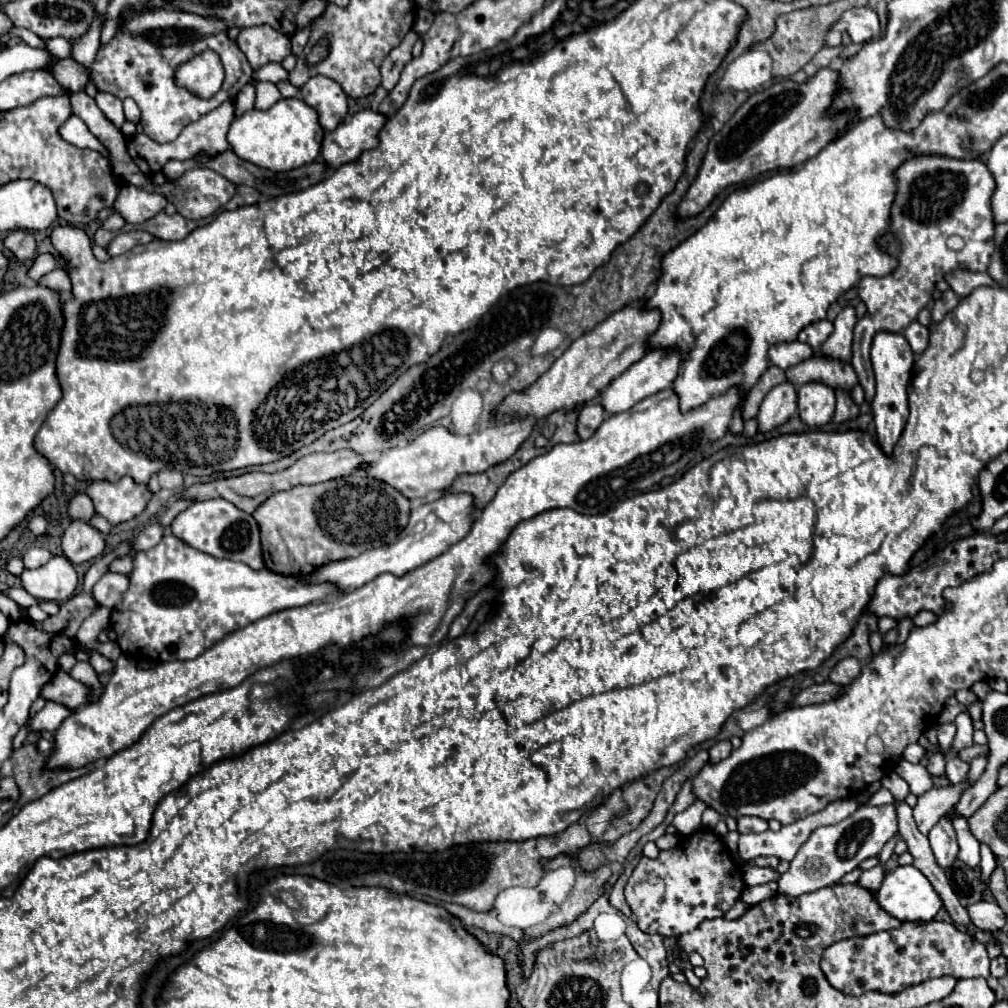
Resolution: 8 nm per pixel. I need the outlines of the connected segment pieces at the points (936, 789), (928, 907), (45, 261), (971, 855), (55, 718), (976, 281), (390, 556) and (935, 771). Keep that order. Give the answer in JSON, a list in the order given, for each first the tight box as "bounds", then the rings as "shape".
[{"bounds":[915,780,971,834],"shape":[[[963,780],[959,784],[949,784],[949,786],[933,786],[931,790],[927,790],[925,794],[921,794],[917,798],[915,804],[915,822],[917,828],[925,834],[929,834],[929,830],[933,828],[933,824],[937,824],[937,820],[941,816],[945,816],[945,812],[949,812],[961,798],[961,794],[971,786],[969,780]]]},{"bounds":[873,866,943,922],"shape":[[[897,866],[893,872],[885,874],[883,882],[881,882],[881,888],[873,892],[873,898],[887,914],[897,918],[899,922],[909,922],[909,920],[929,922],[929,920],[935,918],[935,914],[943,906],[941,898],[937,896],[933,886],[929,884],[925,874],[921,870],[917,870],[915,866]]]},{"bounds":[29,254,65,280],"shape":[[[41,254],[41,256],[33,262],[33,266],[29,268],[29,276],[31,276],[33,280],[39,280],[43,274],[51,272],[53,268],[65,268],[63,258],[55,258],[55,256],[51,256],[51,254]]]},{"bounds":[953,816,981,868],"shape":[[[957,816],[957,820],[953,820],[953,828],[957,832],[957,842],[959,842],[959,860],[963,864],[967,864],[969,868],[977,868],[979,860],[981,860],[979,858],[979,842],[969,832],[967,818]]]},{"bounds":[27,700,69,732],"shape":[[[49,700],[43,710],[39,710],[35,716],[29,718],[27,726],[31,732],[41,732],[41,730],[55,732],[61,726],[61,722],[65,720],[65,716],[69,716],[69,710],[61,708],[61,704],[53,704]]]},{"bounds":[945,270,993,298],"shape":[[[957,270],[945,276],[949,286],[959,298],[969,296],[975,288],[979,286],[993,286],[993,278],[987,272],[967,272],[967,270]]]},{"bounds":[307,494,473,594],"shape":[[[445,494],[431,504],[423,504],[419,508],[411,510],[409,524],[399,534],[399,540],[395,544],[365,550],[363,554],[359,554],[355,558],[329,562],[329,564],[321,566],[317,572],[309,574],[307,582],[313,582],[313,584],[331,582],[339,594],[345,594],[345,592],[351,592],[353,588],[359,588],[361,584],[367,584],[369,580],[373,580],[373,576],[379,576],[381,572],[405,576],[407,572],[441,556],[441,552],[445,552],[449,548],[449,544],[455,544],[457,540],[461,540],[461,536],[465,536],[465,528],[469,528],[471,522],[473,522],[473,496]]]},{"bounds":[927,754,945,776],"shape":[[[933,754],[929,756],[929,764],[927,770],[931,776],[945,776],[945,760],[941,754]]]}]

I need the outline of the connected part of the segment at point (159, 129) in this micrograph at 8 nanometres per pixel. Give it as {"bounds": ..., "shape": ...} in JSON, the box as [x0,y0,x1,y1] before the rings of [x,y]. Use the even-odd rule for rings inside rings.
{"bounds":[53,8,253,142],"shape":[[[135,8],[135,10],[131,10],[131,12],[127,12],[127,16],[123,18],[123,22],[121,22],[121,26],[117,28],[117,34],[107,42],[107,44],[103,44],[103,46],[99,46],[99,50],[97,50],[97,56],[95,56],[95,60],[93,60],[93,64],[91,64],[91,68],[87,70],[87,68],[83,68],[79,62],[75,62],[75,60],[71,60],[71,58],[65,58],[65,60],[57,60],[55,64],[53,64],[53,76],[57,78],[57,82],[61,84],[61,86],[65,86],[69,92],[79,92],[79,90],[85,90],[85,86],[89,84],[89,82],[93,82],[95,86],[97,86],[97,90],[99,92],[109,92],[109,94],[113,94],[113,96],[117,96],[117,98],[133,98],[135,102],[137,102],[137,106],[139,106],[139,110],[141,110],[141,126],[143,126],[143,132],[151,138],[151,140],[155,140],[155,142],[173,142],[179,134],[181,134],[181,130],[187,126],[187,124],[191,124],[191,122],[195,122],[195,120],[199,120],[201,116],[205,116],[205,114],[209,114],[211,110],[215,110],[219,104],[223,104],[225,100],[229,100],[229,98],[235,98],[237,94],[239,94],[239,90],[245,86],[245,84],[249,84],[251,82],[251,76],[253,76],[253,70],[251,70],[251,66],[249,66],[249,62],[247,62],[247,58],[245,58],[245,54],[241,52],[241,50],[237,50],[237,46],[235,44],[231,44],[231,40],[229,38],[215,38],[215,36],[221,36],[223,32],[227,32],[227,28],[225,28],[225,24],[223,24],[223,20],[217,20],[217,18],[203,18],[203,16],[193,16],[193,14],[187,14],[187,12],[177,12],[177,10],[163,10],[163,8],[145,8],[145,10],[141,10],[141,8]],[[209,36],[213,36],[215,38],[215,42],[217,42],[217,46],[215,46],[215,50],[213,52],[217,52],[219,56],[221,56],[221,62],[223,62],[223,68],[225,68],[225,82],[223,82],[223,86],[221,86],[221,90],[213,96],[213,98],[209,98],[209,100],[197,100],[193,94],[189,94],[189,92],[185,92],[185,88],[177,88],[175,84],[173,84],[173,72],[175,72],[175,68],[181,64],[181,62],[185,62],[185,60],[189,60],[191,56],[195,56],[195,54],[199,54],[199,52],[203,52],[203,50],[195,50],[195,44],[197,42],[201,42],[201,40],[205,40],[205,38],[209,38]]]}

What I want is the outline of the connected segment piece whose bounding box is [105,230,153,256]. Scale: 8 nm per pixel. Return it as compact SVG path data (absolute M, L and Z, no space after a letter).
M131 230L131 232L121 232L117 234L109 246L105 248L109 252L109 256L119 256L119 254L125 254L127 250L131 250L133 246L137 244L147 244L151 242L153 236L149 236L149 232L143 232L143 230Z

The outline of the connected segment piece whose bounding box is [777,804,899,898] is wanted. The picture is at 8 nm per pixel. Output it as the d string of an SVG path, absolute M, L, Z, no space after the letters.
M895 804L885 806L859 806L851 816L837 824L817 828L811 838L799 848L789 870L781 874L777 882L777 894L797 898L807 892L833 886L847 872L855 870L863 860L877 856L885 842L897 834L897 808Z

